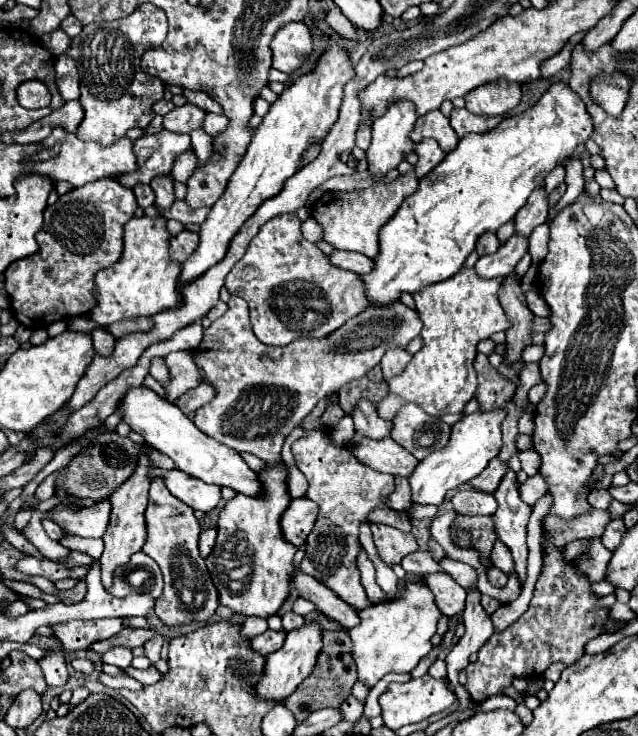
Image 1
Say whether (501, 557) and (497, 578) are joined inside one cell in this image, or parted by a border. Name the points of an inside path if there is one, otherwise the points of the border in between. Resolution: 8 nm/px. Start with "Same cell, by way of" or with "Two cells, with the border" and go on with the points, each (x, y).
Two cells, with the border (493, 565), (496, 566), (498, 570), (504, 572), (505, 575), (509, 575)

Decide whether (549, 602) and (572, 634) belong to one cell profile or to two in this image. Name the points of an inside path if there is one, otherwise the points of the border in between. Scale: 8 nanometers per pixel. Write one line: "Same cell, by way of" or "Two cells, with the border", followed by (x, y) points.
Same cell, by way of (558, 618)

